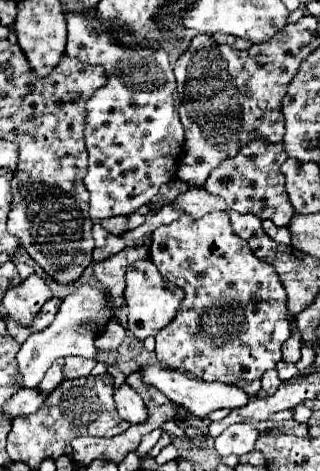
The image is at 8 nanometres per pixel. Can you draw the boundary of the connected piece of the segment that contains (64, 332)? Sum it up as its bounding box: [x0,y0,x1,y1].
[17,286,109,388]

